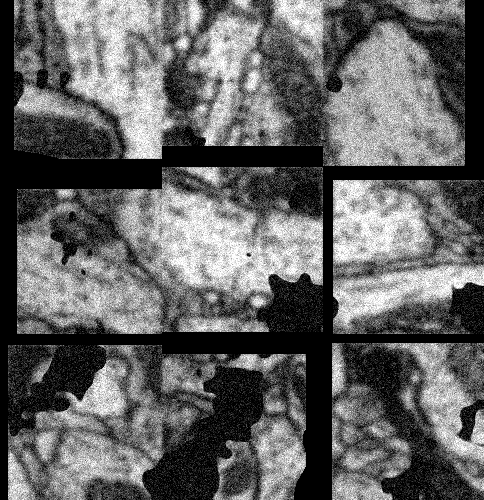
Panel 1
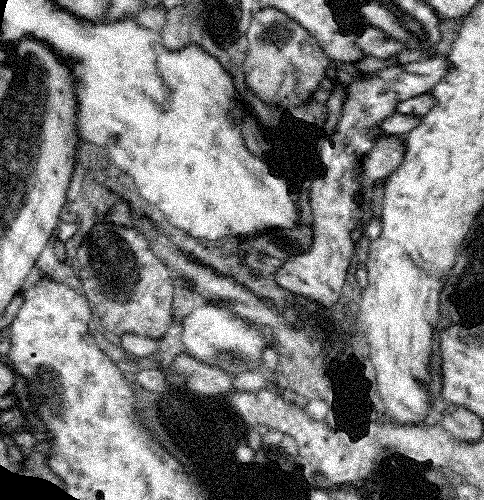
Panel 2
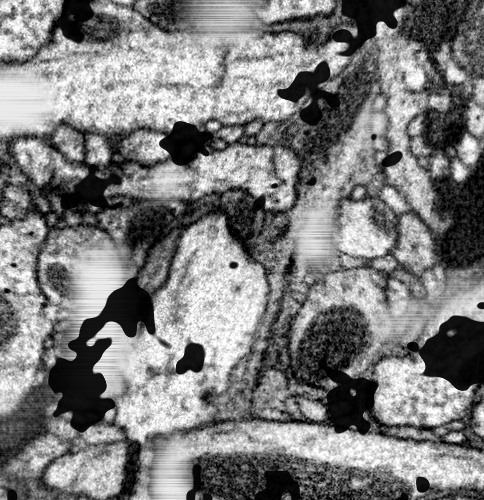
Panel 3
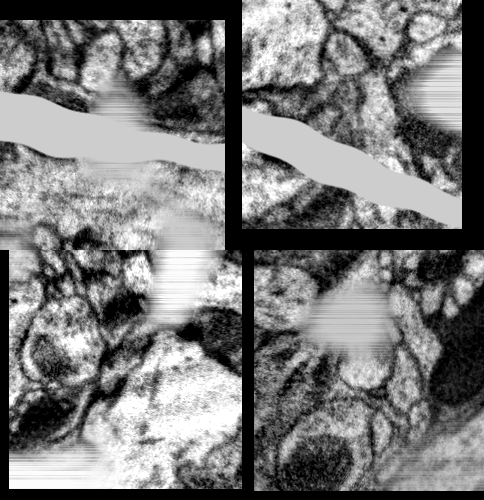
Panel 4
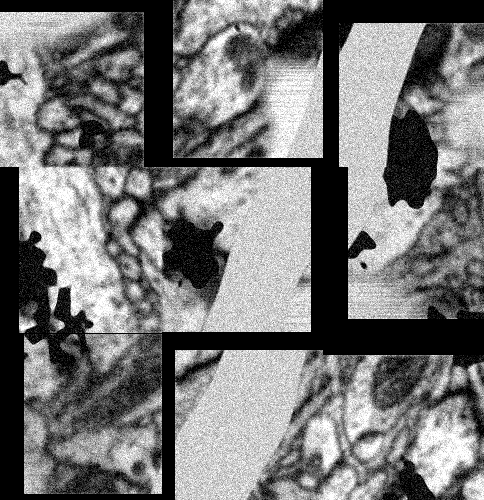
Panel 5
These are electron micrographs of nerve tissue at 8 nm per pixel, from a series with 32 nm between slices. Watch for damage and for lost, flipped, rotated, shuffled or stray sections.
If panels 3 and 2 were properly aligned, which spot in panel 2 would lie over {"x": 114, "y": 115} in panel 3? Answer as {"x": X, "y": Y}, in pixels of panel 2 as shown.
{"x": 427, "y": 141}

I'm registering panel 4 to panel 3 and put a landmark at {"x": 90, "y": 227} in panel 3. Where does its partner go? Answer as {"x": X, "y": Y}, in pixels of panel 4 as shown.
{"x": 81, "y": 302}

